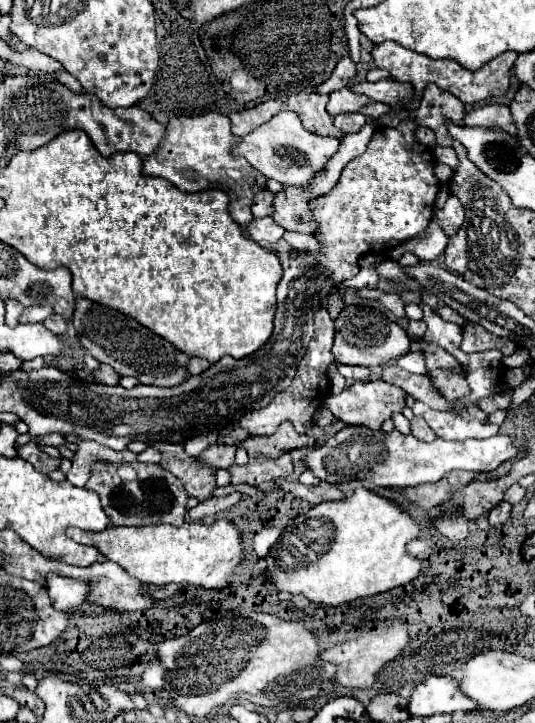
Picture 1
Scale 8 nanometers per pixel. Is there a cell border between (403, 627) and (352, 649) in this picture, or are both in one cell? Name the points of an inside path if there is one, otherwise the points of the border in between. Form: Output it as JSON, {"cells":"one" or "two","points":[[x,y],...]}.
{"cells":"one","points":[[378,644]]}

